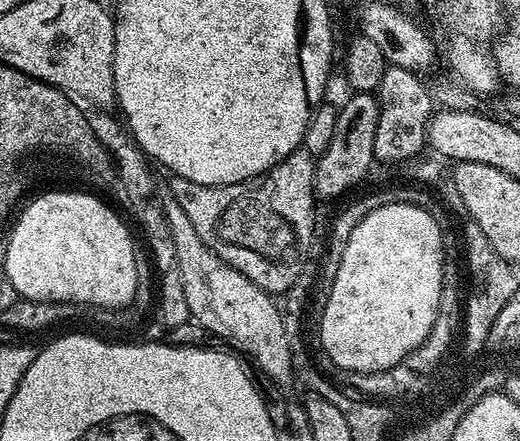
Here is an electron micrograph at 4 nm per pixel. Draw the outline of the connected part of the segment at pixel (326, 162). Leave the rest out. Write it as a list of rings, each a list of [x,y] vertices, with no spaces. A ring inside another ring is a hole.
[[[353,93],[350,101],[346,101],[346,105],[338,108],[334,137],[316,160],[314,189],[317,200],[336,199],[339,195],[346,194],[351,187],[358,186],[367,177],[368,170],[376,159],[374,133],[378,129],[379,112],[380,105],[376,102],[375,94],[372,93]]]

